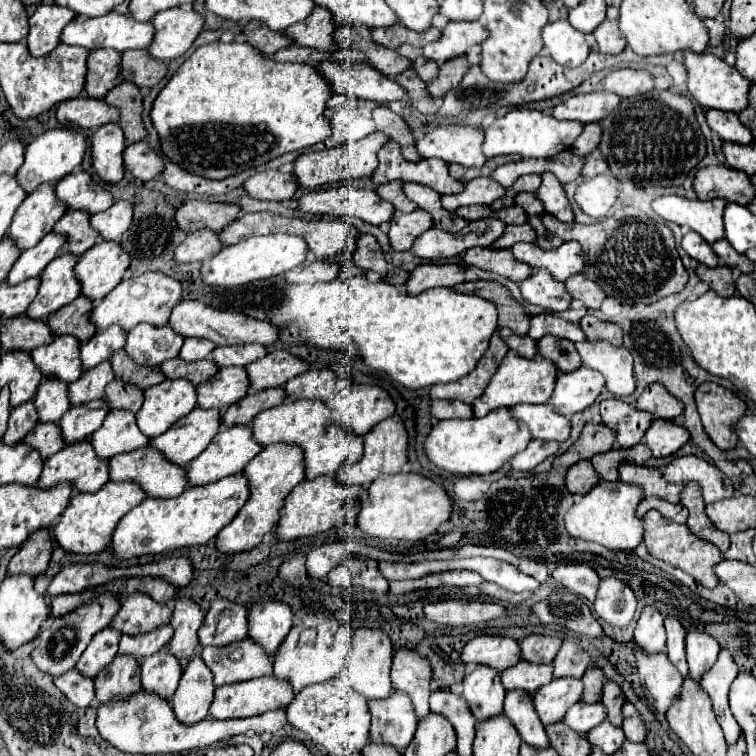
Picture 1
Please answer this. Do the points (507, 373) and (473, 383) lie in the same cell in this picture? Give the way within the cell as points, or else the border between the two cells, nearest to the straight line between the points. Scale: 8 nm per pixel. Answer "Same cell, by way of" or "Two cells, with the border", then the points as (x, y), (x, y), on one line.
Two cells, with the border (472, 404), (475, 399), (483, 395), (491, 377), (497, 372), (501, 361), (510, 350)

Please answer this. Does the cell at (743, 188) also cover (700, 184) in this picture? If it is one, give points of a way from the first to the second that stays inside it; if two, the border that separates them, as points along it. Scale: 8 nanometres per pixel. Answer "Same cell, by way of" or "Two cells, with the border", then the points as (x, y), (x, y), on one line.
Same cell, by way of (706, 176)

